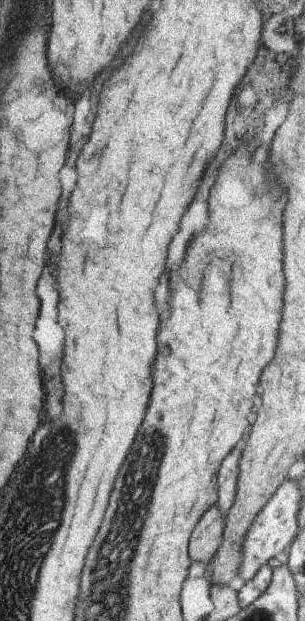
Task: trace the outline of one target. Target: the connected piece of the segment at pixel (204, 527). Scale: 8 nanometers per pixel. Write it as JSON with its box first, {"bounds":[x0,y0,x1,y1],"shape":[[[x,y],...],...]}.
{"bounds":[188,504,225,566],"shape":[[[216,504],[210,506],[206,514],[202,514],[200,522],[196,522],[192,536],[190,536],[190,544],[188,544],[190,560],[203,562],[208,566],[212,555],[220,546],[224,523],[225,515],[220,514]]]}

